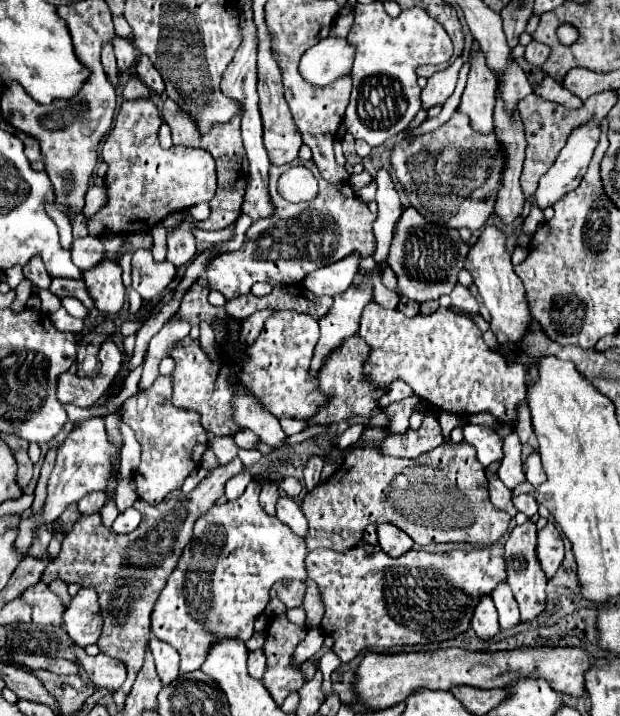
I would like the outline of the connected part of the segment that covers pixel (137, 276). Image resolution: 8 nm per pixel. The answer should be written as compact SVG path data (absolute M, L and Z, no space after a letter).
M138 249L132 257L132 287L140 293L144 301L158 297L158 293L172 283L176 277L176 267L166 261L154 261L148 249Z

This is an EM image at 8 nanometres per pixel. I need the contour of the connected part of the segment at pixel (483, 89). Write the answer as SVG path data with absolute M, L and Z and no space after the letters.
M482 51L472 59L472 67L468 73L466 89L462 93L462 101L458 111L468 115L472 129L476 133L488 135L494 133L494 103L496 103L496 77L486 67Z

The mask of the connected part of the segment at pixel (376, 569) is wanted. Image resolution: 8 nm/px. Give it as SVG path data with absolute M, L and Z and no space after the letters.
M359 544L346 553L316 549L308 553L305 564L308 579L316 581L324 603L324 617L320 621L320 627L324 629L322 633L334 639L332 651L342 659L342 663L348 663L368 647L388 649L396 645L418 645L430 641L436 643L464 633L470 627L478 597L490 595L500 581L506 581L506 567L502 555L504 549L492 545L486 549L456 549L448 553L428 553L410 549L408 553L394 559L388 557L378 545L370 552L365 544Z

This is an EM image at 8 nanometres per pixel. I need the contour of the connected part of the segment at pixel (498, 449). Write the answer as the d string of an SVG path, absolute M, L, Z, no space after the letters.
M470 423L462 431L464 431L464 441L476 449L478 461L484 467L502 459L502 439L496 435L494 429Z

